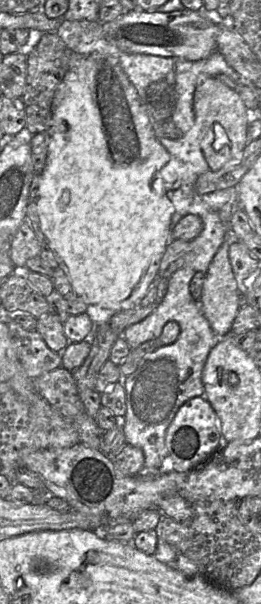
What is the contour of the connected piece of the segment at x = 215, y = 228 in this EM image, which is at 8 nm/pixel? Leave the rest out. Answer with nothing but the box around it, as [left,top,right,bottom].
[120,210,228,470]

